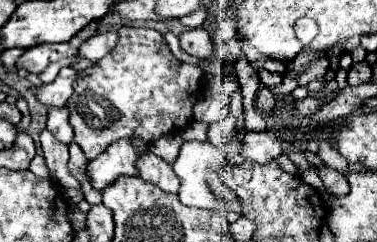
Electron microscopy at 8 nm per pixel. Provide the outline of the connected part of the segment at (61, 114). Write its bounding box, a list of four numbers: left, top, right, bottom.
[48,107,74,145]

